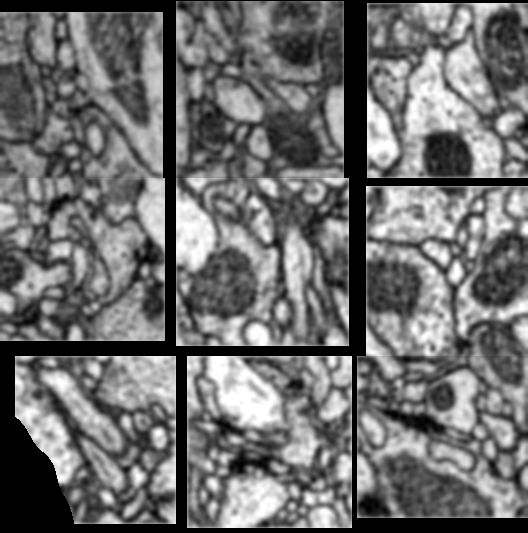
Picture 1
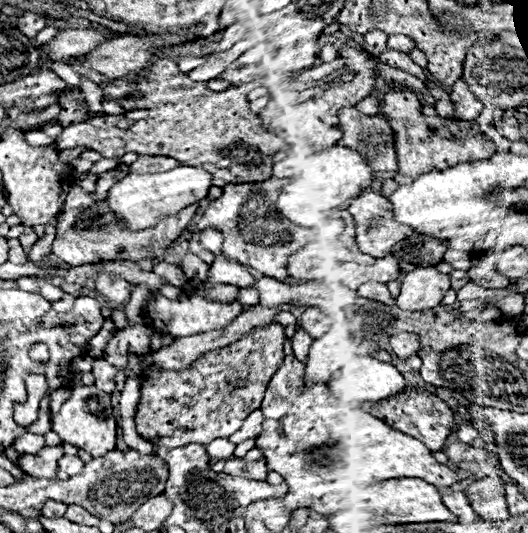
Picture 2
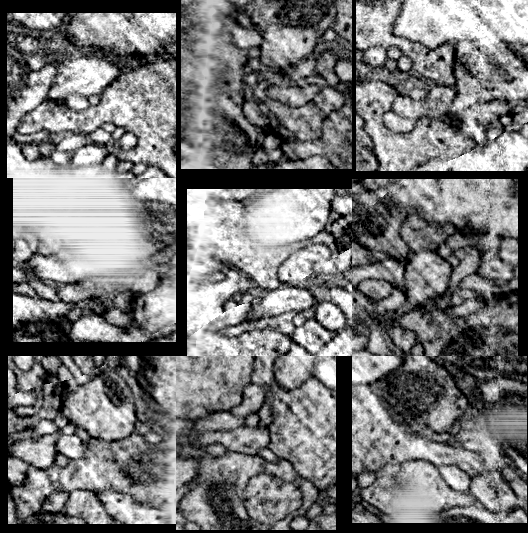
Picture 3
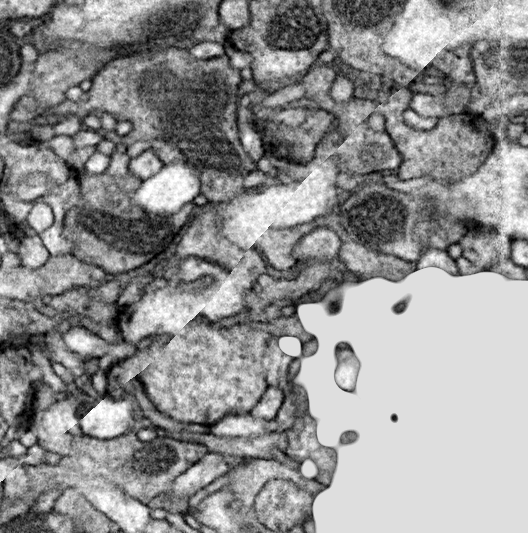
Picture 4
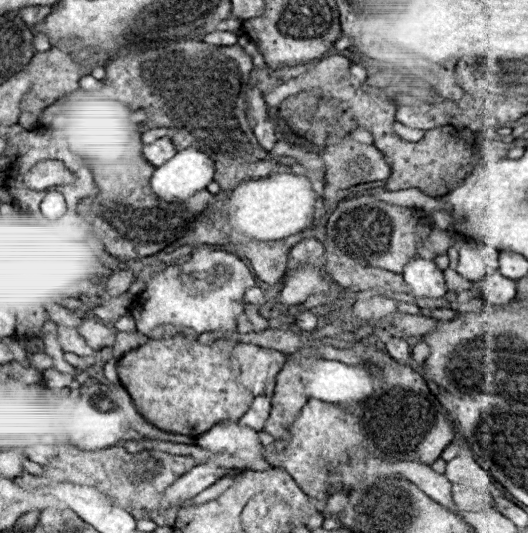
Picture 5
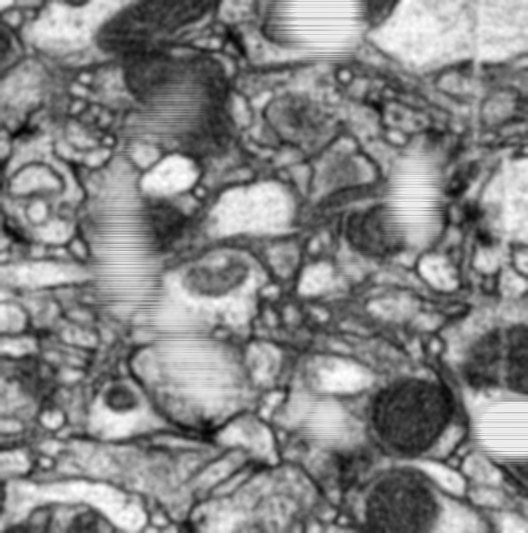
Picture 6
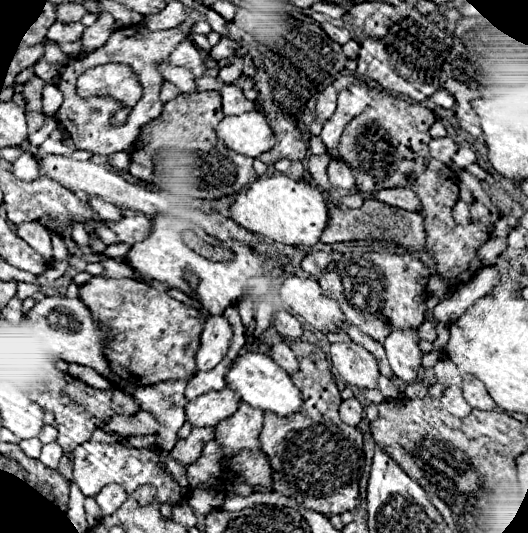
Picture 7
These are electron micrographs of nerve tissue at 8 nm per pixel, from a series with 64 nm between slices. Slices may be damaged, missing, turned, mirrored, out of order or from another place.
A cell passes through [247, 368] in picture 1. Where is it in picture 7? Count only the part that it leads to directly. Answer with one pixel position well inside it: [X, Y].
[250, 135]

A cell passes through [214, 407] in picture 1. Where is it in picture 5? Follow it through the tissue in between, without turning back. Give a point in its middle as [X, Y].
[158, 153]

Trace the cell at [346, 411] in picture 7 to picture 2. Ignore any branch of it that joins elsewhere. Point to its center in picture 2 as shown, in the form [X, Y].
[407, 345]

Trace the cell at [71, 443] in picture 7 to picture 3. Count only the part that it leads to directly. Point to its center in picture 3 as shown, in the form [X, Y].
[152, 473]

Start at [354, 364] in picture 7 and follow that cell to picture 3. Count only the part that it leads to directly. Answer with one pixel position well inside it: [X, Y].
[376, 290]

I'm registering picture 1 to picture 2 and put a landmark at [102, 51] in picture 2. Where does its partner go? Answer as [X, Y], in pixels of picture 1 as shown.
[113, 456]

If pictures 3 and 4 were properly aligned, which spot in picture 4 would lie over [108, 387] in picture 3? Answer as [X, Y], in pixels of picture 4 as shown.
[76, 408]

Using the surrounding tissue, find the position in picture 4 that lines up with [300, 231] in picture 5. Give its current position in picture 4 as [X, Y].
[313, 219]

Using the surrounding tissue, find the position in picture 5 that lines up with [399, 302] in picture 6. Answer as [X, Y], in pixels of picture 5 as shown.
[385, 307]

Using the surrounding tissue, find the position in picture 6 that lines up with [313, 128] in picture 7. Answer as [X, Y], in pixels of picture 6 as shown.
[235, 133]

